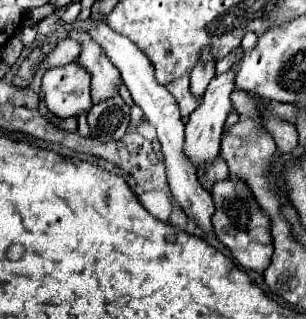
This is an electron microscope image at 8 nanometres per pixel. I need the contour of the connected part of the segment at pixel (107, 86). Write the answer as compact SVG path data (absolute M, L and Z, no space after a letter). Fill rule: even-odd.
M72 34L72 36L82 44L82 52L76 62L82 68L86 68L88 74L92 76L92 80L90 80L92 102L98 104L98 102L118 96L118 90L122 86L118 68L114 68L114 64L106 58L104 50L90 36L86 36L86 34Z

